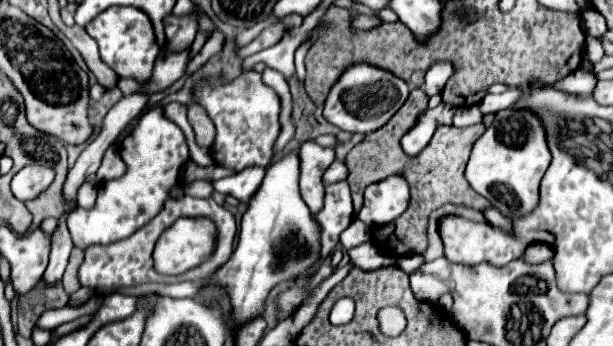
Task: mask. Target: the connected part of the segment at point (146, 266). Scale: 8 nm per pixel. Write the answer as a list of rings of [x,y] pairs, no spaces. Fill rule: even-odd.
[[[181,196],[181,198],[171,198],[165,202],[163,210],[149,222],[145,224],[143,228],[139,228],[135,234],[131,234],[129,238],[121,240],[121,242],[111,242],[111,244],[97,244],[97,246],[89,246],[85,248],[85,258],[79,266],[79,282],[81,286],[87,286],[87,288],[93,288],[95,292],[101,292],[101,294],[111,294],[115,292],[117,288],[121,286],[137,286],[137,284],[145,284],[145,282],[183,282],[183,280],[203,280],[203,278],[209,278],[219,266],[225,264],[225,260],[229,260],[231,252],[233,252],[233,238],[235,238],[235,232],[237,232],[237,224],[235,224],[235,218],[229,210],[225,210],[225,207],[217,204],[213,198],[205,198],[205,200],[199,200],[199,198],[191,198],[191,196]],[[179,216],[195,217],[195,216],[207,216],[211,218],[215,224],[217,224],[217,244],[215,244],[215,254],[201,266],[197,266],[195,270],[189,270],[181,276],[173,276],[173,278],[165,278],[163,274],[155,272],[153,268],[153,246],[159,238],[159,234],[171,226]]]

